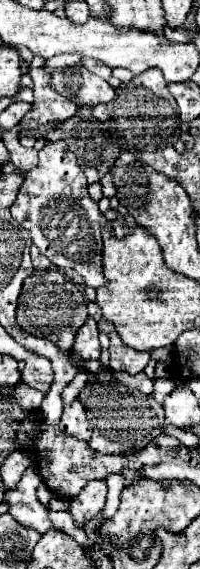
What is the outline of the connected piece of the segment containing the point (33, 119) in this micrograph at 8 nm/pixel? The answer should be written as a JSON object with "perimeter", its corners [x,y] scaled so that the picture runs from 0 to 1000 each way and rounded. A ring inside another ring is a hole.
{"perimeter":[[[250,153],[170,156],[170,185],[160,185],[150,199],[130,202],[135,214],[115,214],[115,223],[120,227],[170,227],[225,216],[290,223],[330,209],[370,206],[380,195],[390,195],[390,188],[360,178],[290,167]]]}

